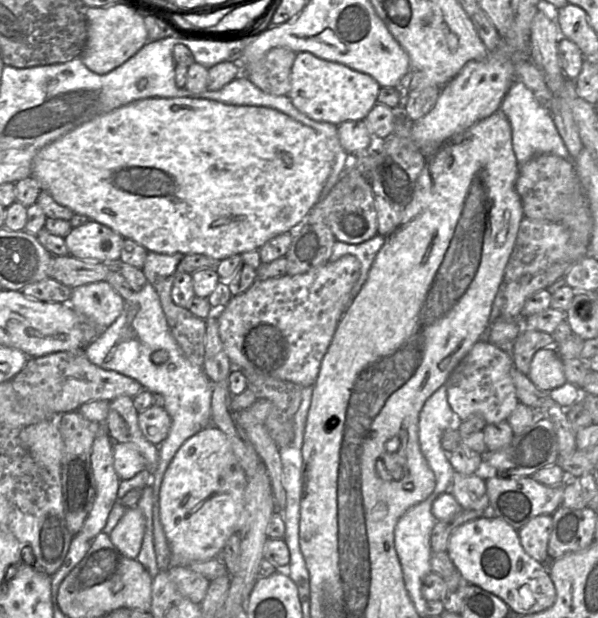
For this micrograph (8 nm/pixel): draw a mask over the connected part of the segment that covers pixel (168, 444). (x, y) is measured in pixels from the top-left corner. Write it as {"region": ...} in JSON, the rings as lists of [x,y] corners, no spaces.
{"region":[[[146,283],[143,288],[134,292],[125,301],[125,308],[120,316],[94,341],[84,349],[86,357],[93,364],[105,370],[112,370],[122,375],[128,376],[138,381],[144,389],[151,393],[161,394],[164,399],[164,409],[169,414],[172,425],[167,438],[159,445],[159,462],[152,473],[152,484],[143,489],[141,497],[137,503],[145,518],[146,527],[140,551],[136,557],[148,573],[154,578],[160,571],[153,543],[153,522],[152,507],[154,502],[159,502],[159,490],[163,475],[173,459],[177,450],[191,436],[211,425],[211,402],[213,394],[213,383],[208,379],[202,367],[193,365],[185,356],[183,350],[173,337],[166,316],[161,306],[159,295],[150,283]]]}

